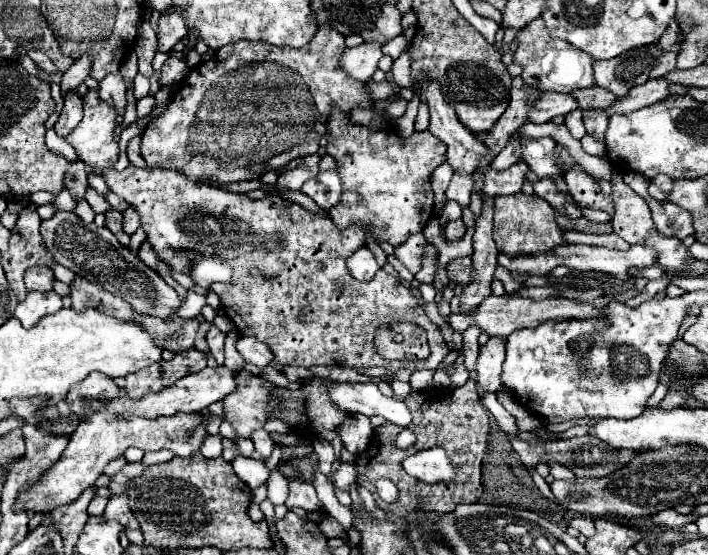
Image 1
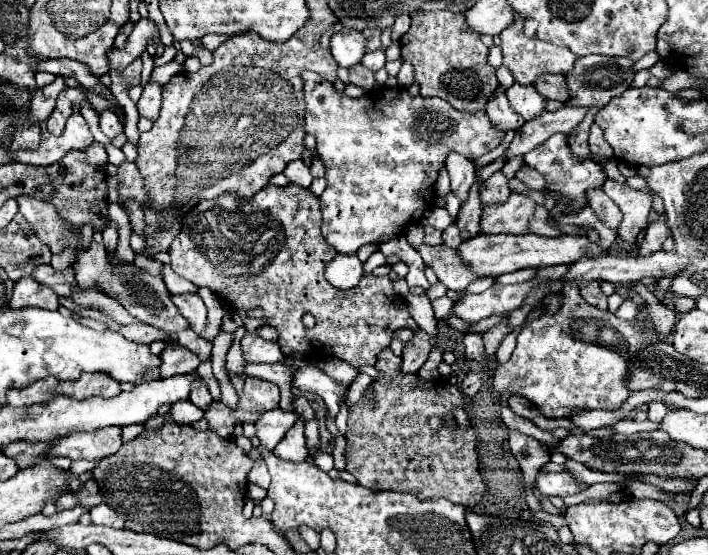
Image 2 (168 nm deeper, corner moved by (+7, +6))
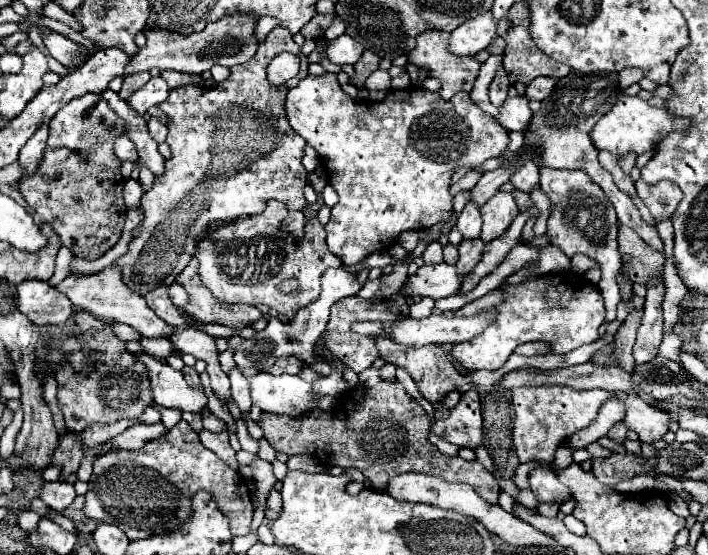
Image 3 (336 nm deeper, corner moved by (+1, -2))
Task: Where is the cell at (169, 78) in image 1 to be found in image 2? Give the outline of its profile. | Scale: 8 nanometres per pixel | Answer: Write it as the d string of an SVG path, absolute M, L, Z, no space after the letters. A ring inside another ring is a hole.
M150 82L144 86L144 92L138 100L138 112L140 116L146 116L150 120L156 120L158 110L160 110L160 102L162 102L162 88L156 82Z

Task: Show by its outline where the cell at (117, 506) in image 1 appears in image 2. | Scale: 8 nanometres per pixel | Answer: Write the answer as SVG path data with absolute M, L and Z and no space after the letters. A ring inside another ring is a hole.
M98 504L90 510L92 522L94 524L102 524L102 526L112 526L112 528L124 528L124 520L120 520L120 516L116 516L116 512L112 512L112 508L108 504Z

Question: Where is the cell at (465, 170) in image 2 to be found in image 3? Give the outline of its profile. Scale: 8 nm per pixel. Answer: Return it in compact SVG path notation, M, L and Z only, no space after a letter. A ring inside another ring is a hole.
M472 202L466 204L466 208L462 210L462 214L458 216L456 228L460 230L464 240L476 240L480 238L480 228L482 228L482 218L480 218L480 210L478 206L474 206Z

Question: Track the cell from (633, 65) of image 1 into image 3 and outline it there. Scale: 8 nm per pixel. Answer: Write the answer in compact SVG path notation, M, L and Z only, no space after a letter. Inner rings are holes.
M570 72L562 80L556 82L554 92L548 96L548 100L542 100L542 106L538 112L534 112L534 120L530 120L530 128L524 132L524 144L534 144L534 140L542 140L542 156L538 156L540 164L546 164L548 168L558 170L586 170L588 176L604 190L604 194L610 198L610 202L616 208L620 224L632 228L650 248L662 252L664 242L658 236L656 226L642 220L638 208L634 206L632 198L620 192L612 180L612 174L606 172L598 164L598 150L594 148L590 140L590 132L594 124L616 104L618 96L622 96L622 88L618 86L618 74L616 72L600 72L600 74L580 74Z

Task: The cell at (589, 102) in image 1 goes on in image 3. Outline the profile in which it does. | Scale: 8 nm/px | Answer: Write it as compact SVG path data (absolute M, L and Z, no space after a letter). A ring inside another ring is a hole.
M538 78L534 80L528 88L526 88L526 98L534 98L534 100L544 100L554 88L554 80L550 78Z

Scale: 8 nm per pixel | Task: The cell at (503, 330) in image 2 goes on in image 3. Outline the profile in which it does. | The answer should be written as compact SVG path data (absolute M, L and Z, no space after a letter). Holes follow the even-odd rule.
M576 272L530 276L520 284L502 282L500 290L504 292L504 300L494 306L494 320L488 328L474 336L474 340L454 344L450 350L452 360L464 370L498 370L516 346L524 342L546 340L556 354L568 354L582 344L598 340L598 328L604 322L606 308L598 286L586 276Z

